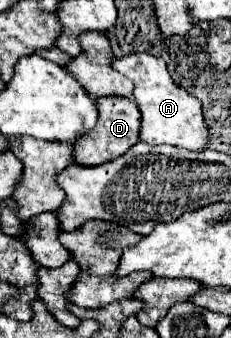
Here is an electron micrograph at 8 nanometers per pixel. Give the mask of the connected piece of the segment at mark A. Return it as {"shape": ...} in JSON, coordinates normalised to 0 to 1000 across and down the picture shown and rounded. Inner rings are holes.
{"shape":[[[632,154],[563,160],[563,166],[494,178],[494,201],[589,249],[580,296],[615,337],[615,379],[606,379],[615,420],[736,426],[736,432],[805,438],[831,450],[874,450],[900,438],[909,385],[900,385],[892,349],[874,337],[874,308],[857,302],[857,290],[840,278],[823,278],[805,260],[771,254],[745,237],[701,172],[675,172]]]}

